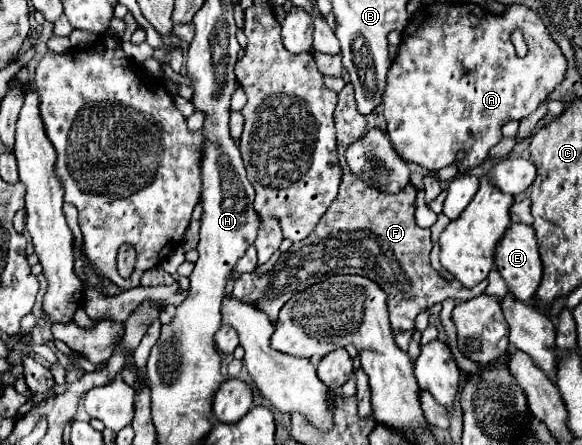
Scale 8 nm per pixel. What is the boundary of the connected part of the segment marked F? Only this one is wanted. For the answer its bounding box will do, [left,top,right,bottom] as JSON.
[234,83,488,333]

